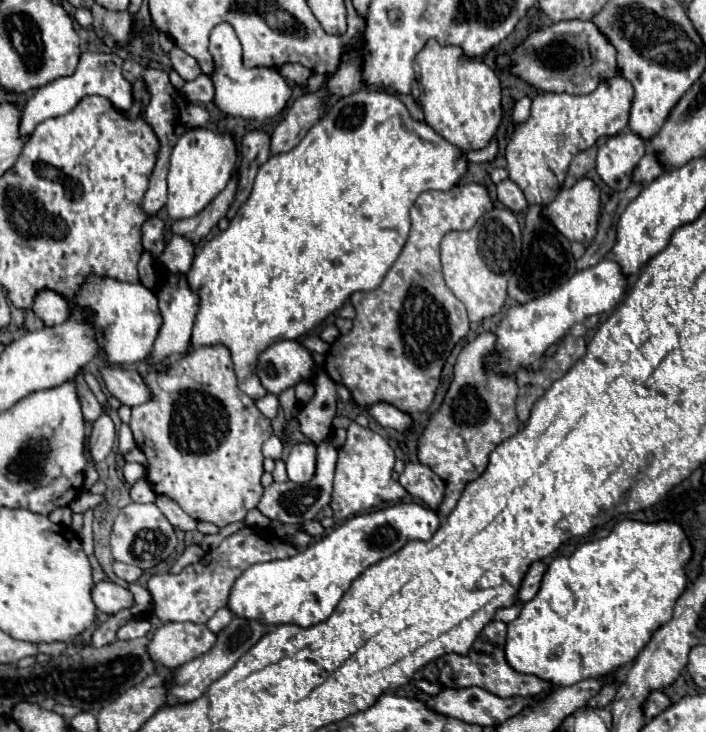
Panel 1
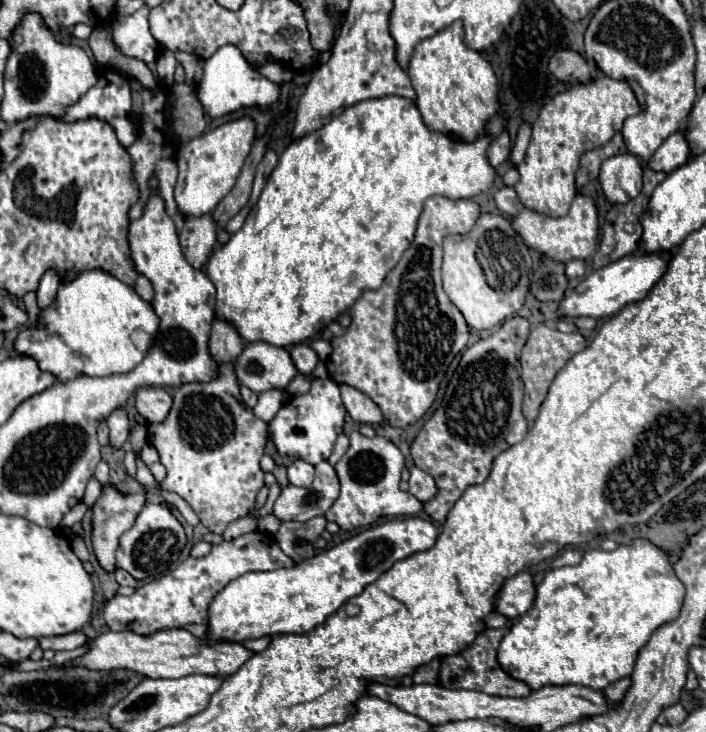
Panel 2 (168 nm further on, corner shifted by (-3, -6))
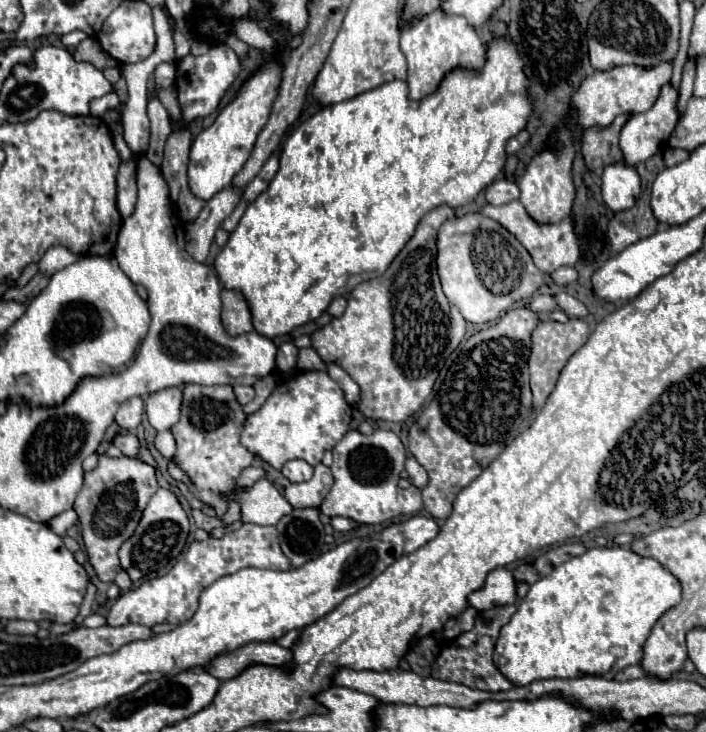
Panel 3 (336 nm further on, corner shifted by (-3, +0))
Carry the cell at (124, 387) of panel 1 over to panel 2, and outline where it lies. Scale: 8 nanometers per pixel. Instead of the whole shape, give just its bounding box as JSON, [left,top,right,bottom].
[135,386,171,422]

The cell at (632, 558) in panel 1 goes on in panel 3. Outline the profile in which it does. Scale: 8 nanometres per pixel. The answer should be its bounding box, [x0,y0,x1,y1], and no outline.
[493,546,681,686]

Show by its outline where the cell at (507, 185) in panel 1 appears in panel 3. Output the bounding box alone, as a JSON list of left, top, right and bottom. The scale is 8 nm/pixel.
[485,178,519,204]

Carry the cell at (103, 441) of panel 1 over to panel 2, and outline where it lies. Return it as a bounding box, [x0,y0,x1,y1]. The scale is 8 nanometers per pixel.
[107,408,129,450]

